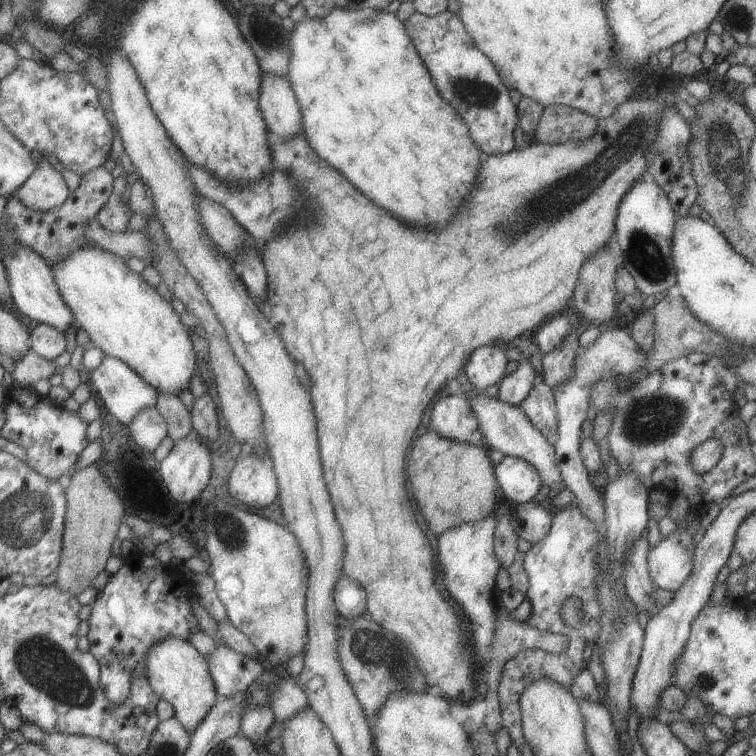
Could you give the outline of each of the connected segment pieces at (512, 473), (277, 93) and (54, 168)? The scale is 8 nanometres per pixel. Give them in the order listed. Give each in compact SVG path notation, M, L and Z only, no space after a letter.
M504 455L494 466L494 475L501 492L513 504L529 502L542 486L542 480L531 464L509 455Z
M261 73L259 110L271 137L285 142L293 136L304 136L301 110L286 77Z
M40 157L33 174L12 195L23 206L45 212L61 206L69 193L61 169L52 160Z

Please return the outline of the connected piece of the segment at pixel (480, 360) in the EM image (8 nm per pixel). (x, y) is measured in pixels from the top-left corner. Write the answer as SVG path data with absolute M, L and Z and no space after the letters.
M498 346L475 348L463 368L462 381L477 390L485 391L487 386L497 384L503 378L507 362L504 350Z

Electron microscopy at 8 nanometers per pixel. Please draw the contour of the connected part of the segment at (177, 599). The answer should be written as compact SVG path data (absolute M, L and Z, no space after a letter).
M133 550L124 558L121 568L109 576L103 589L90 604L88 651L100 669L99 684L111 704L127 701L133 676L145 676L145 652L165 638L189 642L189 634L199 628L191 599L196 593L195 581L180 569L161 564L153 555Z

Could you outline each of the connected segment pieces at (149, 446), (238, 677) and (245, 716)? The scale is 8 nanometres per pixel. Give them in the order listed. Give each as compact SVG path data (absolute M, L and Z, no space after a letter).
M156 407L141 408L141 412L133 416L133 422L128 427L135 444L147 452L154 452L167 436L166 422Z
M216 646L204 656L216 694L229 698L245 693L263 674L263 666L257 660L237 654L228 646Z
M245 706L241 714L240 730L255 746L260 744L260 748L266 748L270 741L266 735L270 726L276 722L272 710L267 706Z

